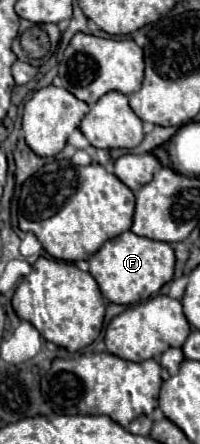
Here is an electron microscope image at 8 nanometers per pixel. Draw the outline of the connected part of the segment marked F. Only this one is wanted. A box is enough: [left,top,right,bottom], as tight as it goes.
[89,232,175,304]

